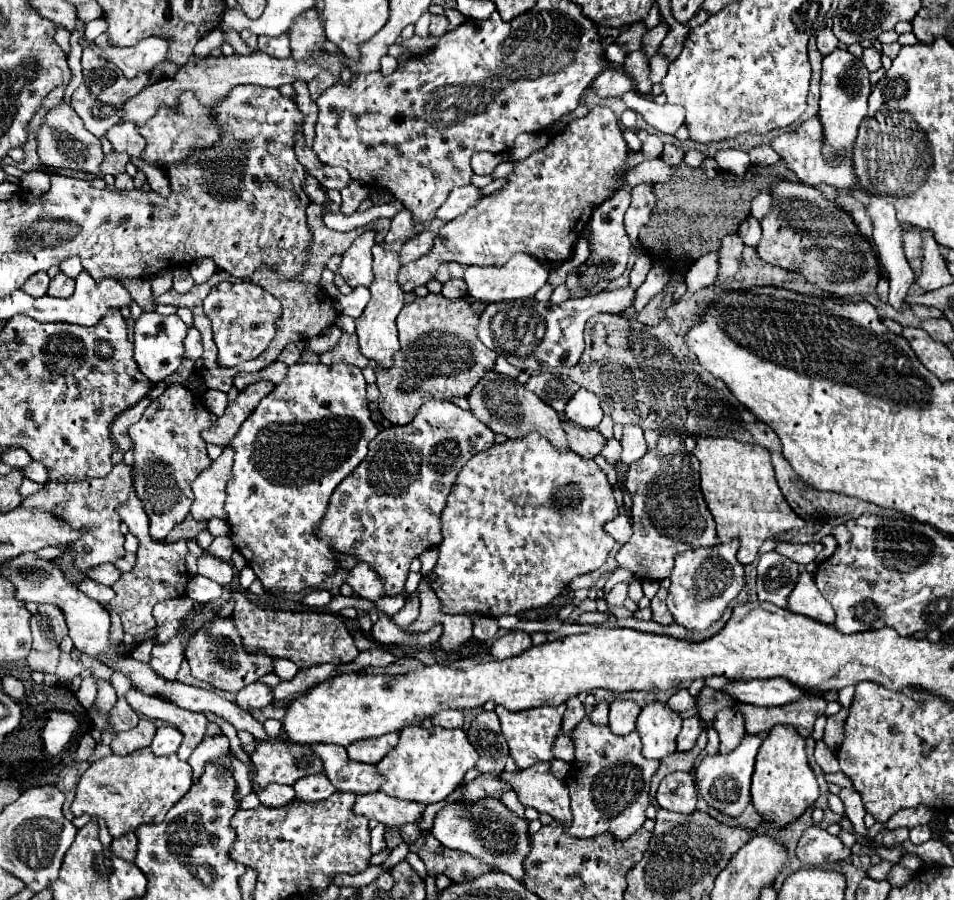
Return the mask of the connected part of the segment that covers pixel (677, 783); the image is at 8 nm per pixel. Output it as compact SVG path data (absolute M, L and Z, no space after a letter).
M673 772L663 778L657 790L657 804L663 810L691 814L697 804L697 786L689 772Z

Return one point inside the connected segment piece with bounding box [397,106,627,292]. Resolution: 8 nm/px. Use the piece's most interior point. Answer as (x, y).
(548, 201)

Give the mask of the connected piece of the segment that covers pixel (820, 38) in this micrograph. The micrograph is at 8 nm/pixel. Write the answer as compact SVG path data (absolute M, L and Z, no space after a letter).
M823 28L819 34L817 34L817 50L827 56L829 52L833 52L837 48L839 40L835 38L835 34L831 32L831 28Z

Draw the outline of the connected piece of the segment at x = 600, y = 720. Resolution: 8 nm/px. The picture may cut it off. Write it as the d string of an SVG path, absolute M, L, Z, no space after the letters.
M601 702L601 704L597 704L595 706L595 710L587 716L591 722L595 722L597 726L605 726L607 724L607 712L609 712L609 706L605 704L605 702Z

